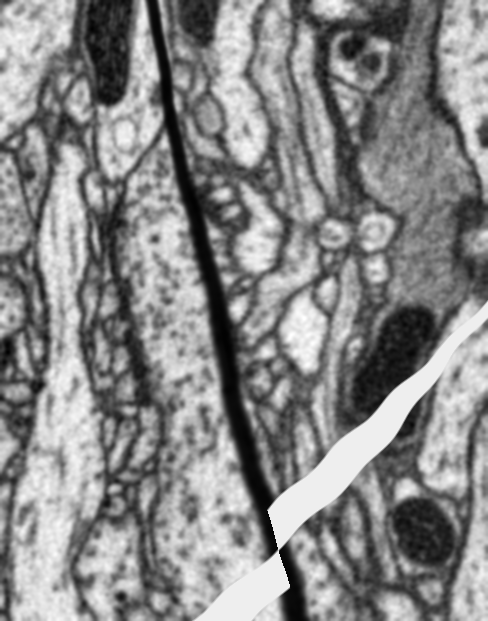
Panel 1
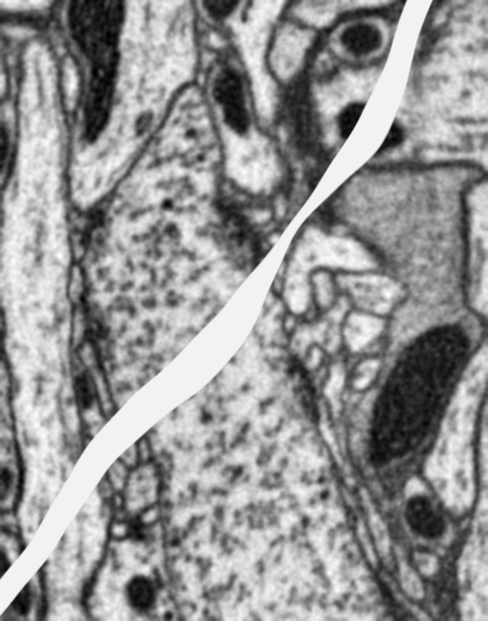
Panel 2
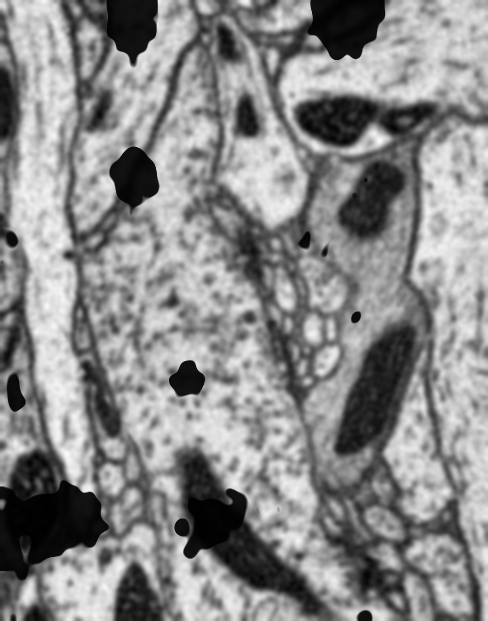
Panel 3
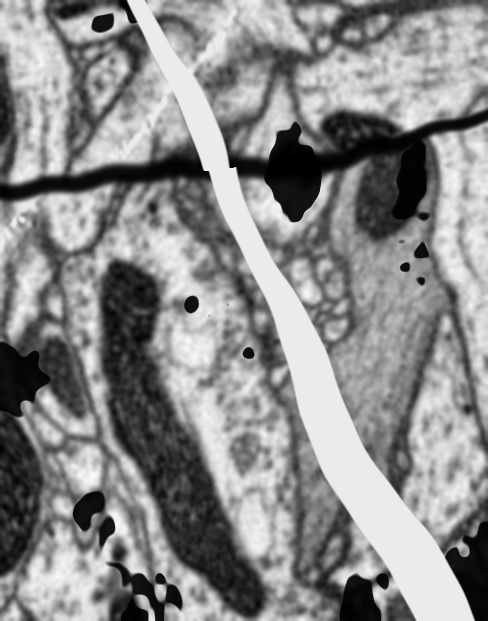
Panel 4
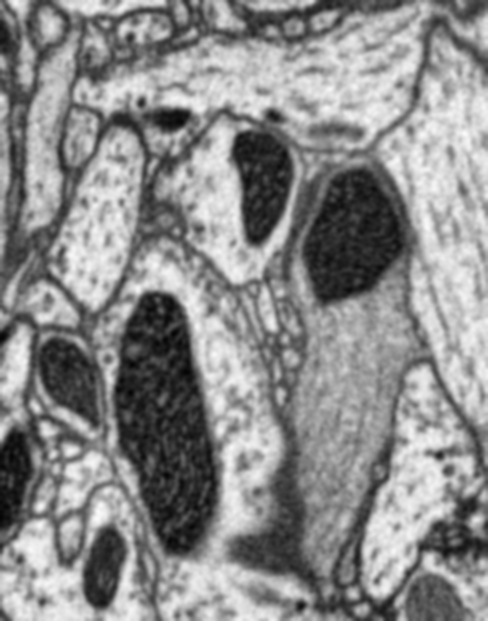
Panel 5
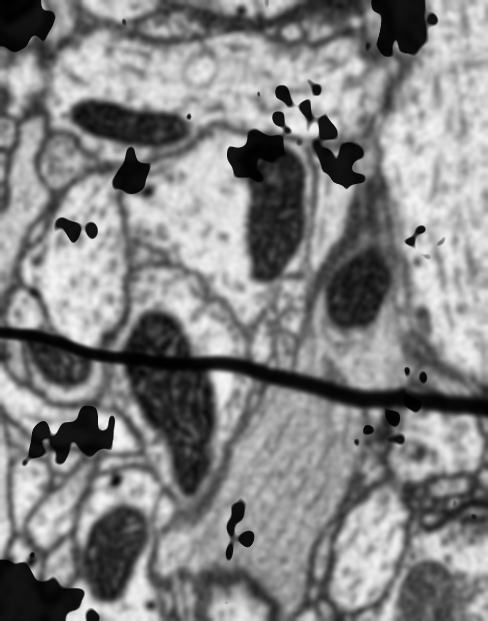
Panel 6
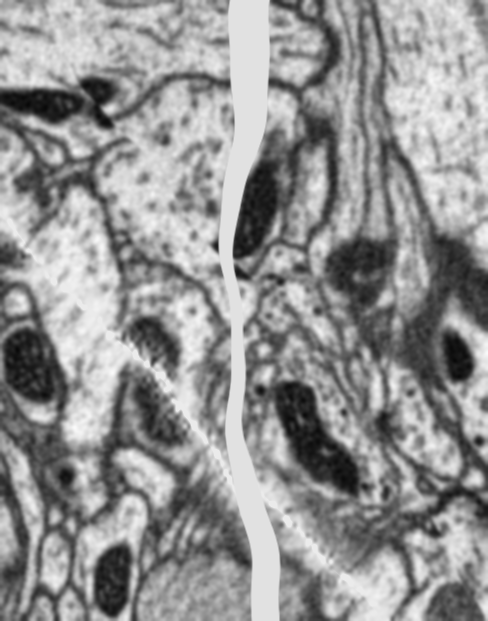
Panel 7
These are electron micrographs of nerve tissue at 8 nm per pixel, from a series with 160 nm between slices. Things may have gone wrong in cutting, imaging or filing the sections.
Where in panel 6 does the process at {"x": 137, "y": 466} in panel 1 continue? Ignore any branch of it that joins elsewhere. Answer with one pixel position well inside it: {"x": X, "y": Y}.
{"x": 58, "y": 573}

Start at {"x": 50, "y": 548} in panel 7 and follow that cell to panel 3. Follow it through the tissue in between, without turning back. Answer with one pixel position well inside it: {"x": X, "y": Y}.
{"x": 111, "y": 477}

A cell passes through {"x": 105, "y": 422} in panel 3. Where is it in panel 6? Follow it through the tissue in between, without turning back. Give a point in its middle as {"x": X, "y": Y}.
{"x": 63, "y": 362}

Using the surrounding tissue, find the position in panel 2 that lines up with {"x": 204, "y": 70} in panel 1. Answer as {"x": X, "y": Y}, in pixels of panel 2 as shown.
{"x": 231, "y": 72}

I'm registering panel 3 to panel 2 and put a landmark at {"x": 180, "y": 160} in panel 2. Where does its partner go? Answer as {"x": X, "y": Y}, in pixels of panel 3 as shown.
{"x": 193, "y": 152}

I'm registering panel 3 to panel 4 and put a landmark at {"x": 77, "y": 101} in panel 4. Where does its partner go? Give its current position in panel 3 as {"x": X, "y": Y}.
{"x": 80, "y": 42}

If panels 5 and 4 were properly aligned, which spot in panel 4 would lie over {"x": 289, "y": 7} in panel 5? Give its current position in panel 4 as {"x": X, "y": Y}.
{"x": 340, "y": 1}

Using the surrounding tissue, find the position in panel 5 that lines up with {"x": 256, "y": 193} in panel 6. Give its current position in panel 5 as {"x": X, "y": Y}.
{"x": 241, "y": 177}

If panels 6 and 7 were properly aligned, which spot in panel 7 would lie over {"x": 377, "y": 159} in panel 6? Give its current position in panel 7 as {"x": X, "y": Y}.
{"x": 382, "y": 132}

